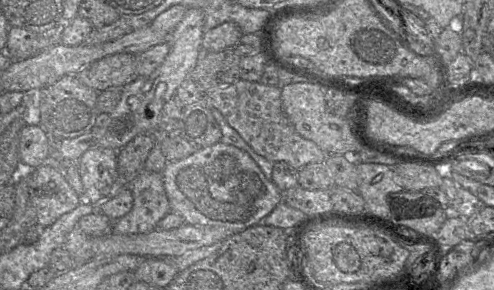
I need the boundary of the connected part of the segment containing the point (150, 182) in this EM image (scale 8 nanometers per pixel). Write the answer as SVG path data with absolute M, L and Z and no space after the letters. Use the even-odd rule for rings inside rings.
M142 170L130 184L133 194L133 207L129 213L113 222L112 233L143 234L157 228L159 221L170 210L168 197L165 192L162 172Z

